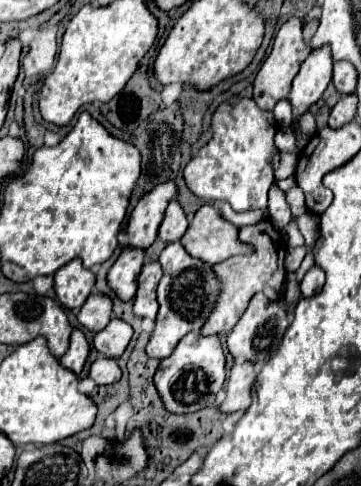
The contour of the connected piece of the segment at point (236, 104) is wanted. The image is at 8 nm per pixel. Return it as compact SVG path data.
M234 97L222 103L212 117L212 139L190 159L184 179L196 197L206 201L224 199L234 211L266 209L268 189L274 181L270 157L276 151L274 135L278 123L270 111L260 111L252 99Z

